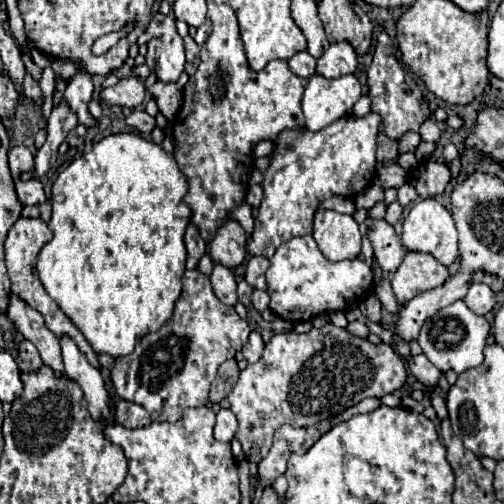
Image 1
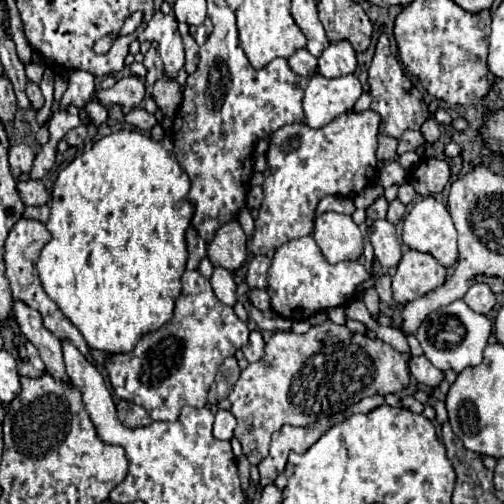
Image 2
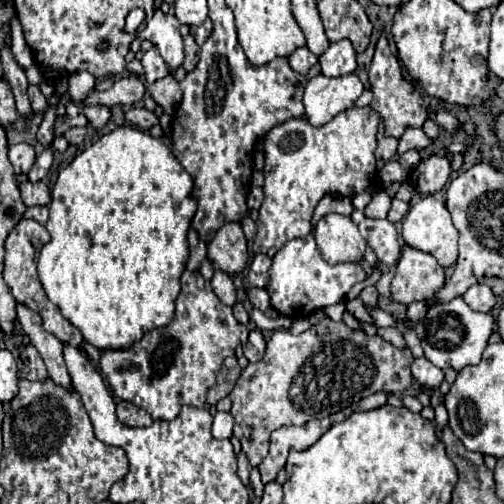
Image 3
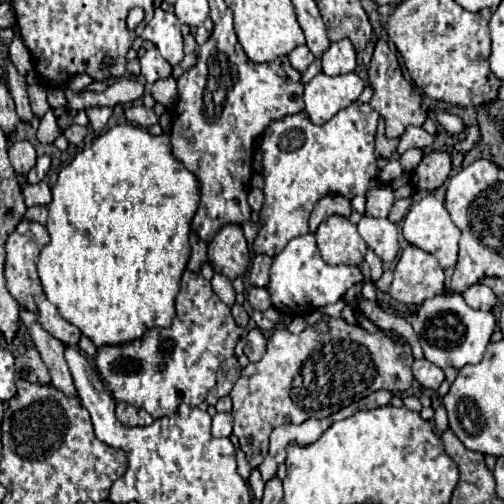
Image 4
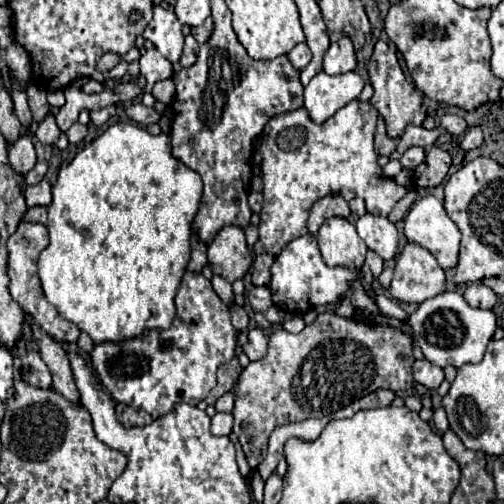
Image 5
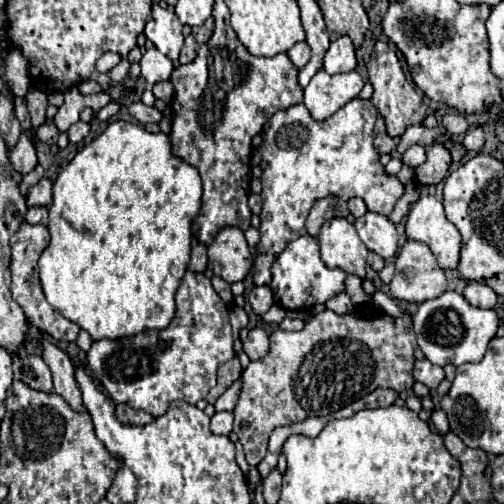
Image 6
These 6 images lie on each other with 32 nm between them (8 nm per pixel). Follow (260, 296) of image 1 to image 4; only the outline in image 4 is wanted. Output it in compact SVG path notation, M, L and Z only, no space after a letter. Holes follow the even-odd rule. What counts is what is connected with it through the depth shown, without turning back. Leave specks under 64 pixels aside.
M250 288L248 300L250 300L252 308L254 308L254 310L260 310L260 312L266 312L266 310L272 306L270 294L268 294L266 288Z

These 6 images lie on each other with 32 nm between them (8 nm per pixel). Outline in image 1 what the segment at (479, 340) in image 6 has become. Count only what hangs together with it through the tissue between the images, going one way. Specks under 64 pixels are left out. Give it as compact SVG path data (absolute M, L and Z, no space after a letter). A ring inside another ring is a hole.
M462 300L442 308L440 312L436 312L420 330L418 336L418 344L422 348L422 352L426 354L426 358L440 370L440 372L448 372L454 370L456 374L466 372L468 368L476 368L482 364L484 356L482 350L486 346L486 338L490 334L490 324L484 316L474 314Z

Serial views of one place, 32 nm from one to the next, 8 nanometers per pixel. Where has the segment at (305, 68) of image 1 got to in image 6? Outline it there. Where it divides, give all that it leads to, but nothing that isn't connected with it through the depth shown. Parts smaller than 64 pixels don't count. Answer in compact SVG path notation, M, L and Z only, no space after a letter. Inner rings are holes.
M298 42L288 50L288 58L292 60L292 64L300 70L304 68L304 64L310 60L310 48L306 42Z

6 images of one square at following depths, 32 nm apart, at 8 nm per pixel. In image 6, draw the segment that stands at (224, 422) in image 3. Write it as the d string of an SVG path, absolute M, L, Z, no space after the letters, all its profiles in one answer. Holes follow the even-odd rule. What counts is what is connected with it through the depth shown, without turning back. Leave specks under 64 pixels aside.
M216 412L212 416L210 430L214 434L230 434L230 430L232 430L232 412Z

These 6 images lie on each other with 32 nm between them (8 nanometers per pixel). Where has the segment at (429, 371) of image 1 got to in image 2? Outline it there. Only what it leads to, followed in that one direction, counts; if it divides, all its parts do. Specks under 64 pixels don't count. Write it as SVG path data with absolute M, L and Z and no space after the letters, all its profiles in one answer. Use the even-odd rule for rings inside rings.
M426 356L412 357L409 362L410 374L420 382L430 388L436 388L440 380L444 378L444 372L438 370Z

